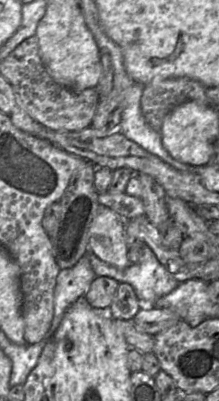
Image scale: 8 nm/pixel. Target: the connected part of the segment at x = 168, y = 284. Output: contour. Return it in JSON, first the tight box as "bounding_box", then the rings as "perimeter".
{"bounding_box":[88,244,180,308],"perimeter":[[[143,244],[143,254],[137,263],[130,263],[124,269],[118,269],[108,263],[102,261],[96,257],[93,253],[88,251],[90,265],[96,275],[96,277],[107,276],[115,279],[119,283],[128,283],[134,289],[139,301],[143,303],[142,308],[152,308],[155,302],[172,292],[180,283],[174,279],[170,272],[164,267],[164,265],[158,260],[152,249]]]}

